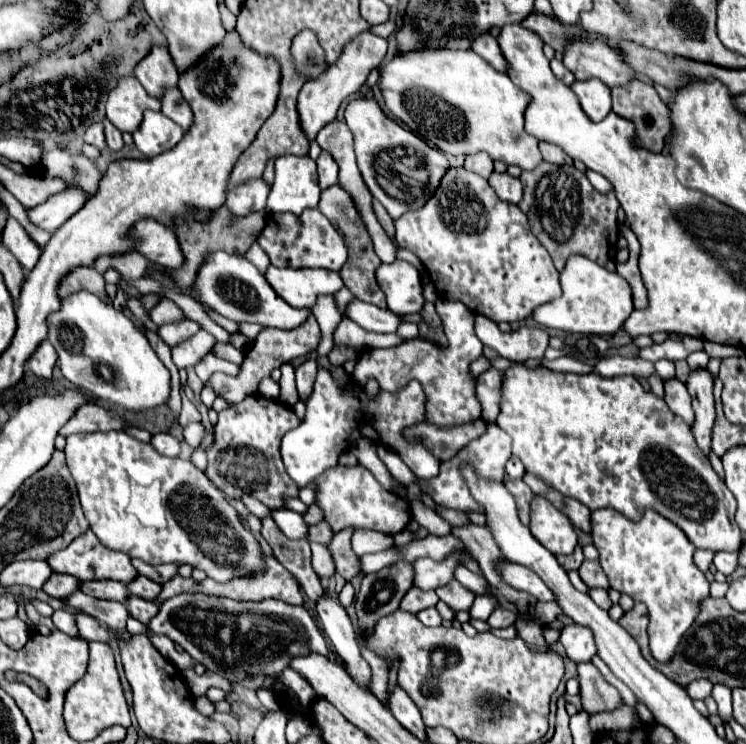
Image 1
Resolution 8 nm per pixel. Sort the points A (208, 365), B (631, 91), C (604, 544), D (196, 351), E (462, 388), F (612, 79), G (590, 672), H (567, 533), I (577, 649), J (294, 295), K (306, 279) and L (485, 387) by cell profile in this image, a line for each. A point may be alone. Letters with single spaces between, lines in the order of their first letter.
A
B
C
D
E
F
G
H
I
J K
L

